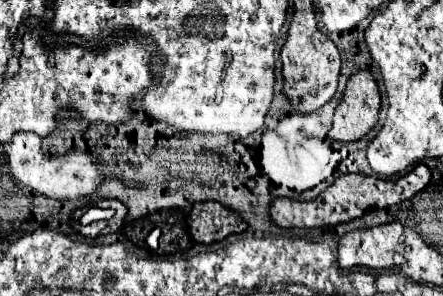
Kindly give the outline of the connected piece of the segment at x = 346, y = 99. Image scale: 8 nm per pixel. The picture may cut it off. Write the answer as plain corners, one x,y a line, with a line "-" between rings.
368,70
348,78
348,86
334,110
334,122
328,132
332,140
352,142
368,134
378,122
380,92

